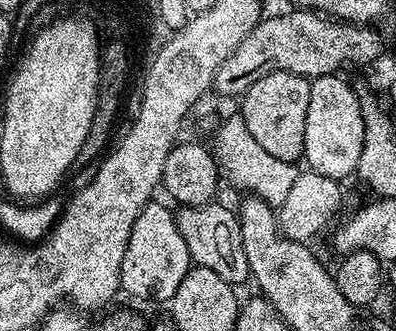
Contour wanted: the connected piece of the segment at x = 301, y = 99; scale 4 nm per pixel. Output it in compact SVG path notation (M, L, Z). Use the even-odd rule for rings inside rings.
M270 73L262 81L254 81L239 100L238 113L250 129L250 137L278 161L296 163L303 156L303 133L306 131L307 106L310 102L311 82L294 73Z

